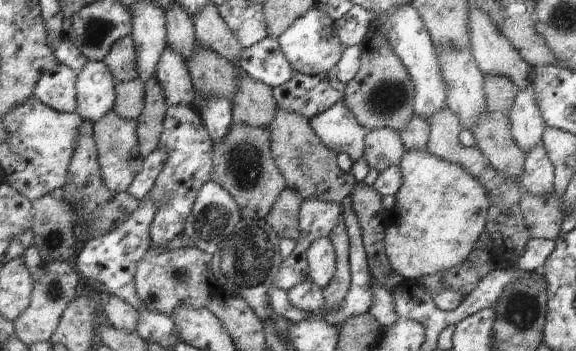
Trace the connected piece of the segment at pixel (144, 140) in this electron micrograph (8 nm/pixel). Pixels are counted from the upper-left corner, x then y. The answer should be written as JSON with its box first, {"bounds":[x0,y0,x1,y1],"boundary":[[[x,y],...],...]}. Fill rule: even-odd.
{"bounds":[137,76,167,157],"boundary":[[[155,76],[144,83],[145,104],[141,116],[137,118],[137,137],[140,157],[147,157],[157,150],[162,132],[161,123],[165,119],[167,100],[161,84]]]}

